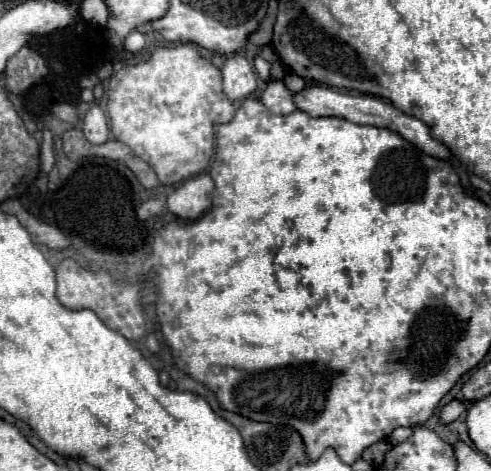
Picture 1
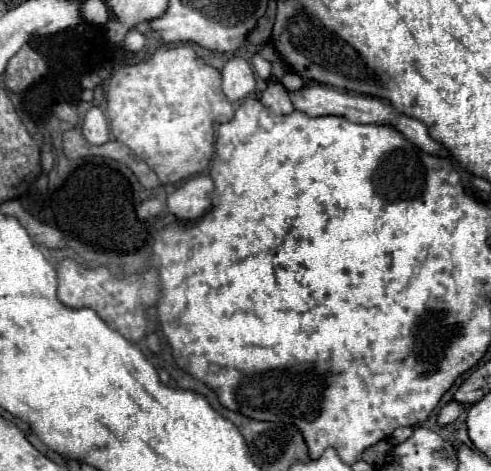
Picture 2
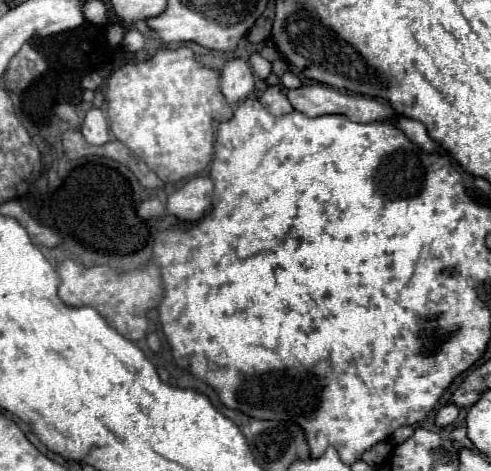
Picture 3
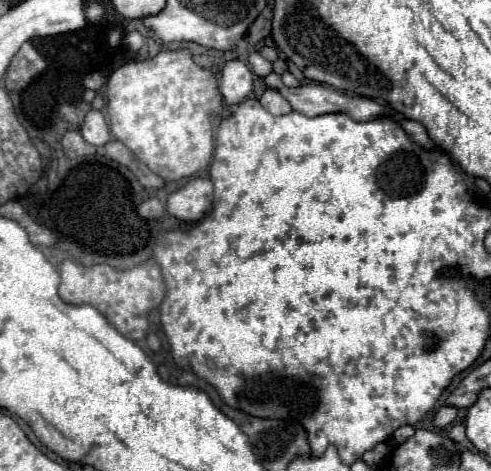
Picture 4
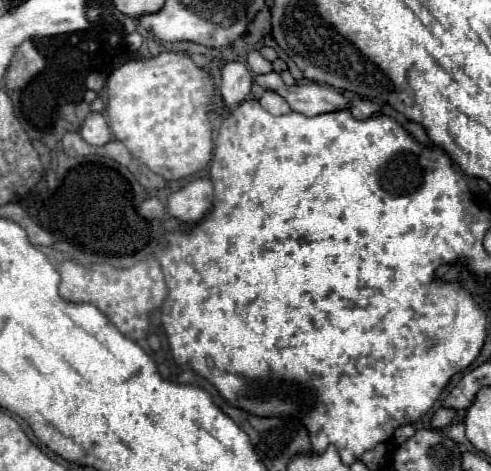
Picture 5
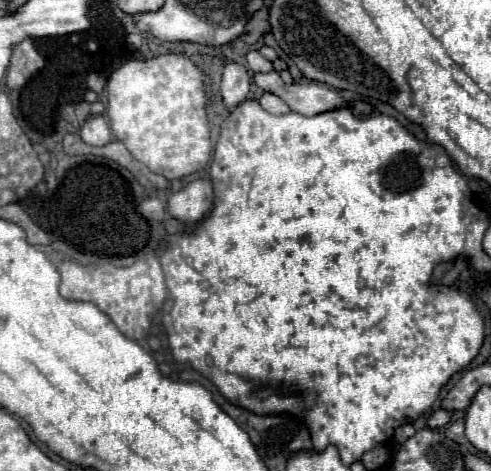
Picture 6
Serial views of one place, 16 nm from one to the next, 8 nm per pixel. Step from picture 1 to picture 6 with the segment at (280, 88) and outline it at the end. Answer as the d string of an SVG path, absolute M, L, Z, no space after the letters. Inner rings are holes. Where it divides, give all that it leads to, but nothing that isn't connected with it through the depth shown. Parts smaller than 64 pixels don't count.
M264 92L264 96L260 98L260 106L272 114L286 114L290 110L278 96L274 96L270 92Z

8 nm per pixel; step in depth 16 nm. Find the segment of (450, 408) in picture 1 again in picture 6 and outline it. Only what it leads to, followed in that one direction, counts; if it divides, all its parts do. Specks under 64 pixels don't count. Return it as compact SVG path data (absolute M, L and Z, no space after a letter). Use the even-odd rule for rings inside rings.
M436 410L436 412L432 412L430 418L428 418L428 428L434 430L434 428L440 428L440 426L448 424L450 416L452 416L452 412L448 412L448 410Z

